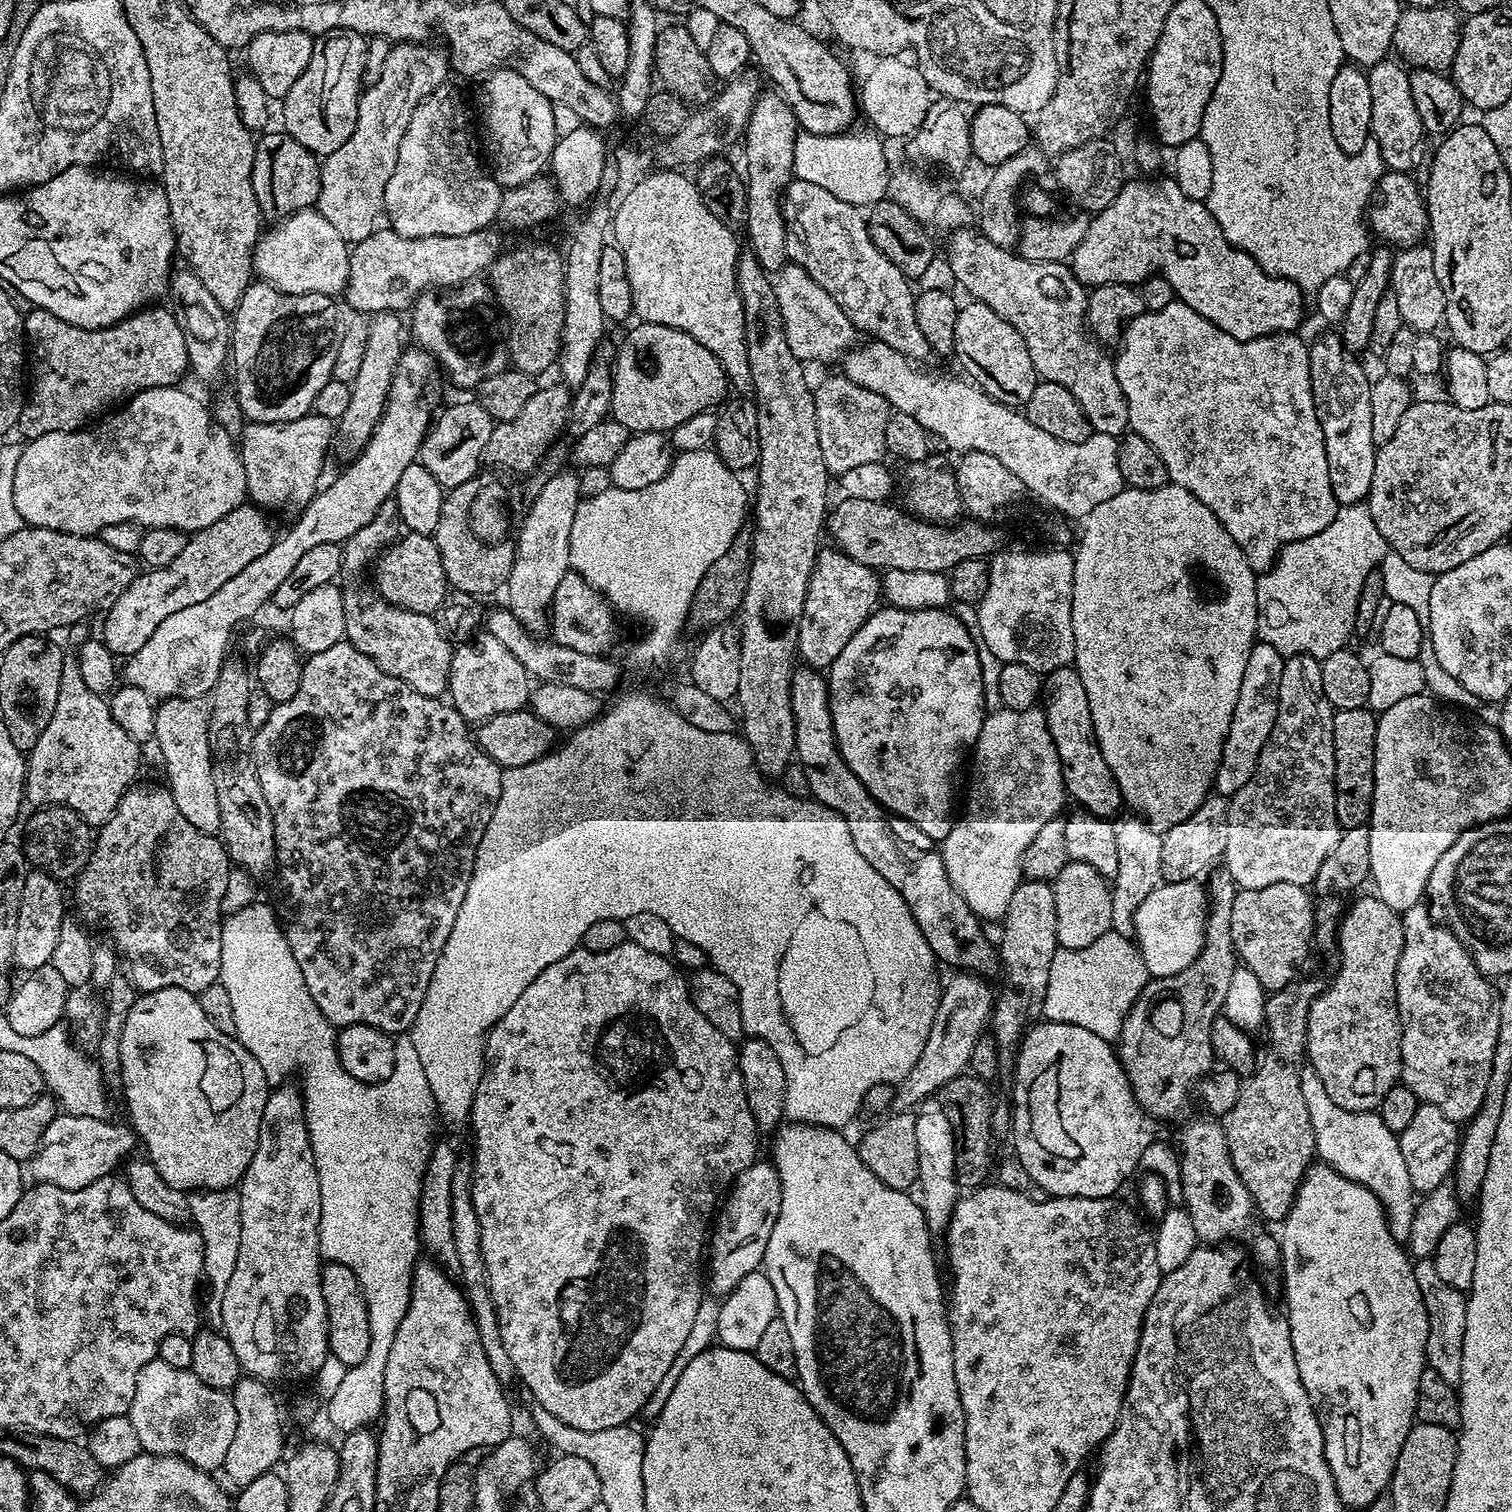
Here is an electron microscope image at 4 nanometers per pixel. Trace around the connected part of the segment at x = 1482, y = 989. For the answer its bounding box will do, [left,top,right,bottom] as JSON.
[1396,902,1498,1123]

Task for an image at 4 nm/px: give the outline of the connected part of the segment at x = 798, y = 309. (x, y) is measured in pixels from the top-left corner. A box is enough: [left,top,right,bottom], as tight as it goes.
[774,262,858,361]

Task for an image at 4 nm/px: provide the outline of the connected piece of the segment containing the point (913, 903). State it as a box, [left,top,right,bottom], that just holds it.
[790,666,1001,978]

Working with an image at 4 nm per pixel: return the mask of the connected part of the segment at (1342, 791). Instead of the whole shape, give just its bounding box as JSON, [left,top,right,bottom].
[1334,706,1377,830]

